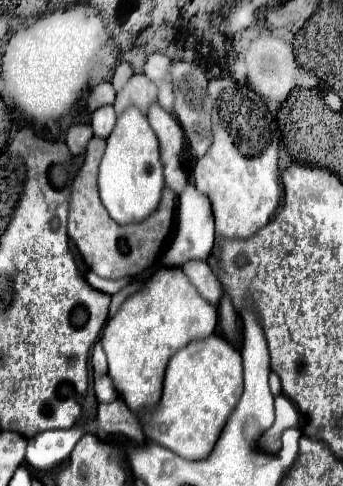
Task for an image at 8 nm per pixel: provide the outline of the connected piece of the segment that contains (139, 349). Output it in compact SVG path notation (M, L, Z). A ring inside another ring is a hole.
M162 268L132 296L124 300L102 330L100 344L108 358L108 374L118 398L142 418L144 410L160 402L164 372L170 356L192 340L208 338L218 324L216 306L208 304L184 276L182 268Z

